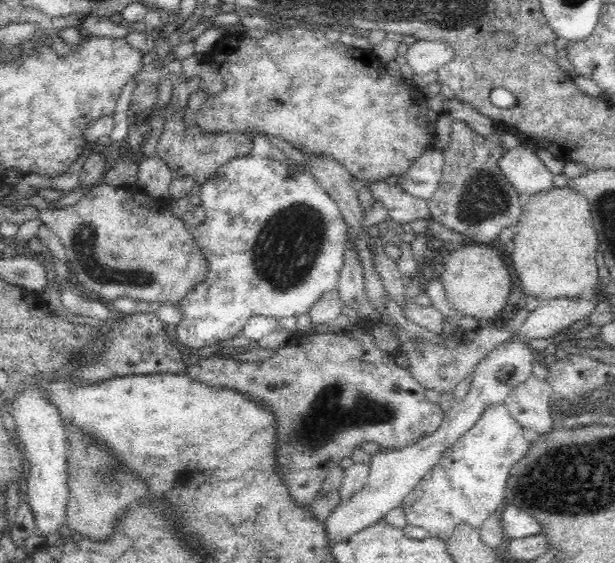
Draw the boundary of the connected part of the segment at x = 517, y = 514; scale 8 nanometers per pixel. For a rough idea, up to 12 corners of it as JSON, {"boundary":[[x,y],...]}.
{"boundary":[[515,505],[498,514],[505,538],[537,535],[541,524]]}

